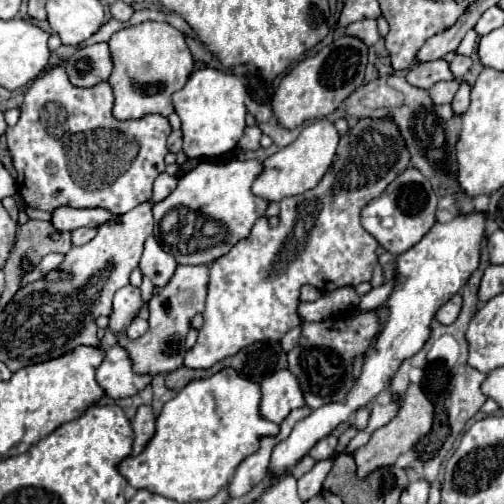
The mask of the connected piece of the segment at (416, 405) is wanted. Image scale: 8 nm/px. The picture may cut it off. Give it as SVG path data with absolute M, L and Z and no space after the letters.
M411 383L409 389L407 389L407 393L405 393L405 399L403 399L403 405L401 405L397 417L391 419L385 427L373 431L369 443L363 445L363 447L359 447L353 453L359 477L365 477L365 475L369 475L371 471L375 471L379 467L393 465L399 455L407 453L423 435L427 435L431 431L431 425L433 425L433 403L427 399L427 395L421 391L419 385Z

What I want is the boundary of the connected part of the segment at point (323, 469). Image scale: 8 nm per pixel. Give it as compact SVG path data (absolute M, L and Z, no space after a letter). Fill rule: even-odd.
M325 459L325 461L319 461L309 473L305 473L301 479L299 479L299 497L303 499L303 503L305 501L309 501L313 495L317 495L323 487L323 479L325 479L325 475L329 473L329 469L331 469L331 465L333 465L333 461L329 459Z

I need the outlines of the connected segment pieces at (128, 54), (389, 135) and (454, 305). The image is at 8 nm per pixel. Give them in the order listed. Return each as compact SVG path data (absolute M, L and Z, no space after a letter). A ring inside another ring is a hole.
M143 21L113 33L107 45L113 59L113 71L107 79L115 97L113 117L121 121L141 119L153 113L169 117L173 113L171 95L187 83L193 71L193 57L183 33L169 23Z
M391 117L359 119L341 137L337 155L325 177L313 189L301 195L281 199L281 213L277 227L269 227L265 217L257 219L251 235L239 241L225 257L221 257L209 267L203 327L199 331L197 343L185 355L185 367L209 369L217 361L235 355L239 349L255 341L279 341L289 329L301 325L297 305L299 305L299 289L303 285L313 285L323 293L331 293L339 287L347 285L355 287L363 281L369 281L377 265L375 249L379 243L373 235L369 235L361 227L359 213L371 199L381 195L381 191L385 191L385 187L409 165L411 165L409 149L399 133L399 127Z
M453 295L453 297L437 311L435 319L437 319L439 323L443 323L443 325L451 325L451 323L457 319L459 311L461 311L461 295Z

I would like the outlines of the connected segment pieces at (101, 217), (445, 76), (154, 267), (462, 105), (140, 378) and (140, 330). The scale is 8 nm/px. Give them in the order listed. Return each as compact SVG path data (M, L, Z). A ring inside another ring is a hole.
M59 207L53 211L51 223L57 231L73 231L77 227L101 227L101 223L109 223L119 215L107 209L73 209L73 207Z
M443 59L417 63L407 73L407 81L413 87L423 87L423 89L429 89L437 81L451 81L451 79L455 79L455 77L449 69L449 63L443 61Z
M149 237L145 241L145 251L143 251L139 269L145 277L151 279L153 287L163 289L169 283L169 279L173 277L173 273L177 269L177 261L159 247L155 237Z
M461 83L455 99L451 101L451 107L453 107L457 117L461 117L467 111L467 107L469 107L469 91L471 91L471 87L467 83Z
M117 345L105 351L105 359L97 367L95 379L103 389L105 397L111 397L111 399L131 397L151 383L149 375L137 375L133 371L133 363L129 355L125 353L125 349Z
M135 317L135 319L131 321L131 325L127 327L127 335L129 335L129 337L133 337L133 339L135 339L135 337L141 337L141 335L147 331L147 327L149 327L149 325L147 325L147 321L145 321L145 319Z

